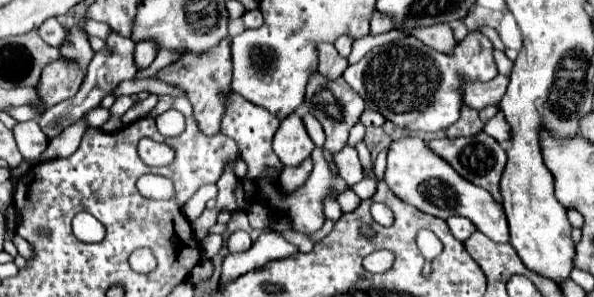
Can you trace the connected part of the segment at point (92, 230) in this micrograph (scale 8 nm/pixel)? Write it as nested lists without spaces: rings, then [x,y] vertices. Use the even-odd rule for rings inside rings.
[[[80,212],[74,217],[72,230],[76,238],[85,243],[101,242],[106,235],[104,225],[86,212]]]

